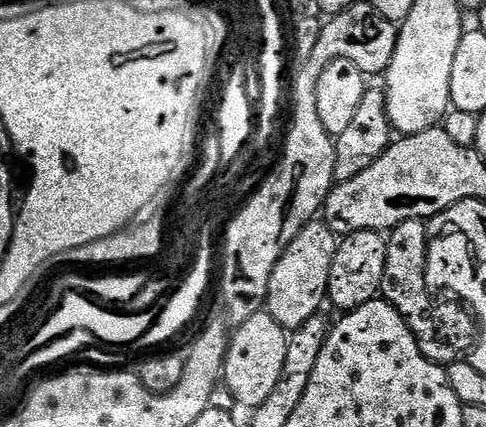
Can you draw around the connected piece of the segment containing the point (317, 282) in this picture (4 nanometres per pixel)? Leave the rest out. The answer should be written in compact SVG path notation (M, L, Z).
M322 219L310 220L297 234L297 238L293 238L293 242L289 242L289 246L285 250L285 254L281 254L277 266L273 266L273 274L269 274L269 290L267 291L265 310L273 318L273 322L277 322L288 333L305 326L305 322L309 322L309 318L320 315L322 308L319 307L327 300L329 269L333 266L333 254L337 254L339 242L340 237L336 236L333 229L324 224Z

